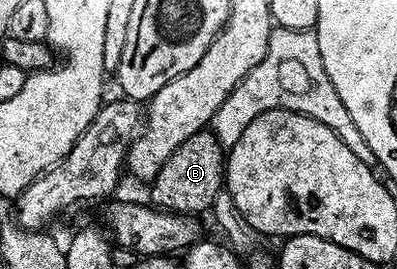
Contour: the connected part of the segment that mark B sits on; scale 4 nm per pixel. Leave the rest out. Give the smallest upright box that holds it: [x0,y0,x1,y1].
[148,129,226,216]

